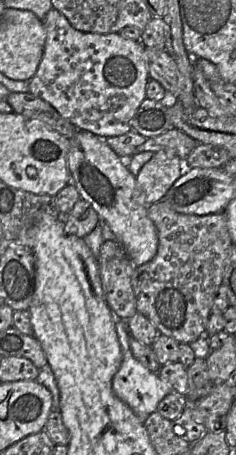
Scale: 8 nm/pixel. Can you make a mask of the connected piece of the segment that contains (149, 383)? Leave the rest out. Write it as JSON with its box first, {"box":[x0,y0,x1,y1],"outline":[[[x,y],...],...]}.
{"box":[113,319,173,423],"outline":[[[116,319],[115,329],[122,351],[122,363],[113,378],[113,392],[144,423],[150,414],[157,411],[159,402],[168,394],[173,393],[173,389],[159,377],[158,373],[151,372],[133,356],[127,322]]]}

